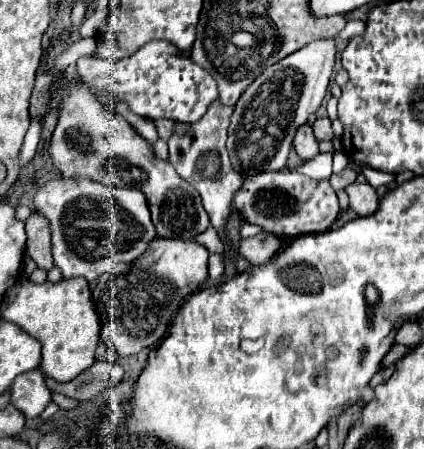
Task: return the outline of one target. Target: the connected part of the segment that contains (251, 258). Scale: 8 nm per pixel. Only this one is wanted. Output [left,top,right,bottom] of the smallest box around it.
[240,232,282,264]

